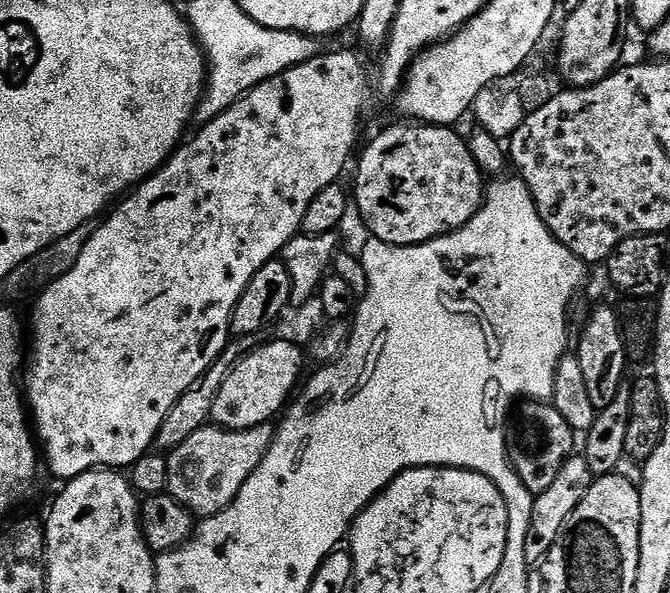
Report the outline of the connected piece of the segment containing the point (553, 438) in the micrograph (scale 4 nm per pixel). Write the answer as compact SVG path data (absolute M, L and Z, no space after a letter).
M524 402L515 409L507 429L508 460L512 469L522 478L526 490L539 494L554 482L555 475L562 468L569 456L573 455L572 427L558 414L558 410L551 402Z

